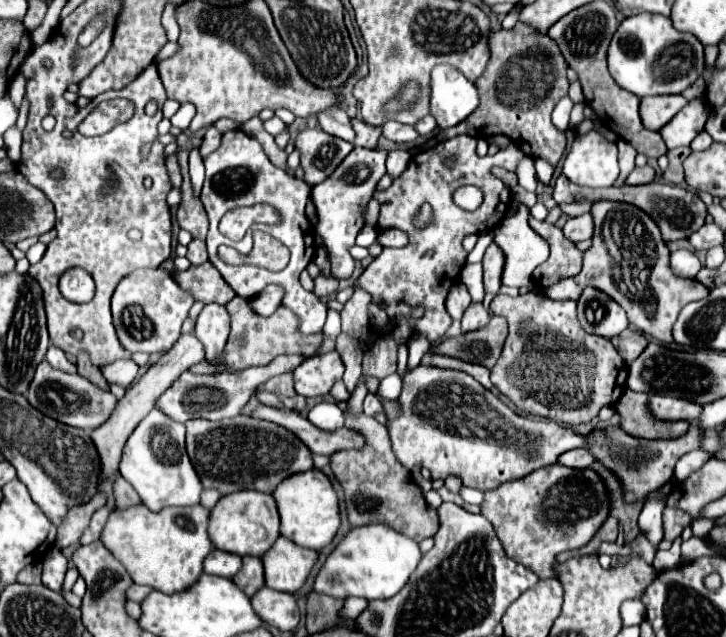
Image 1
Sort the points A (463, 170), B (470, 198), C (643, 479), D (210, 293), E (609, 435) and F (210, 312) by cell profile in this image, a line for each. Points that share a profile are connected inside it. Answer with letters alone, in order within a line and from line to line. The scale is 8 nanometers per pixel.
A
B
C E
D
F

